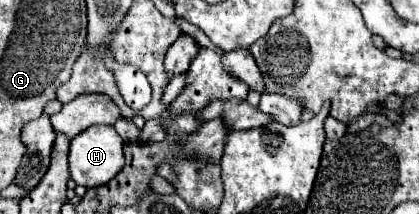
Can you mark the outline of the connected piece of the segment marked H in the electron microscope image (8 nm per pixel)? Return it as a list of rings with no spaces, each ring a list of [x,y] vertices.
[[[95,125],[79,133],[71,141],[69,149],[69,171],[71,179],[83,187],[99,187],[111,181],[123,169],[123,139],[117,135],[113,127]]]

